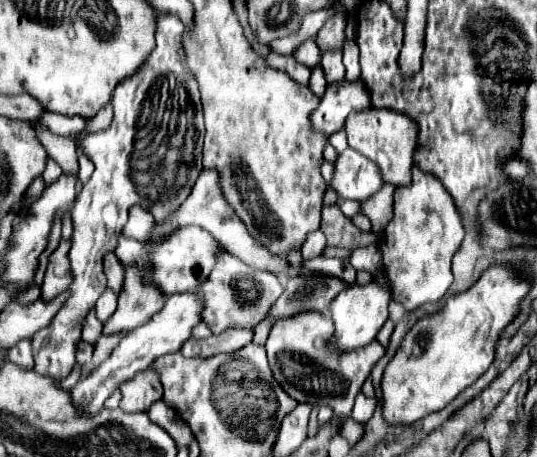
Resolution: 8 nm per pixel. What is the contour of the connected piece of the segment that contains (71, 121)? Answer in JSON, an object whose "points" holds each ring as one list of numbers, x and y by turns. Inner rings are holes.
{"points":[[45,112,41,122,55,134,61,136,73,136,79,130,87,128,87,120,83,120,83,116,59,116,55,112]]}

